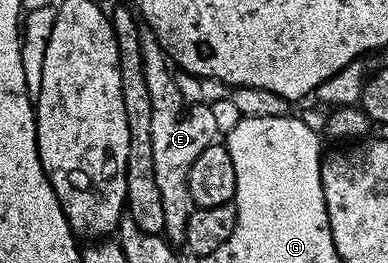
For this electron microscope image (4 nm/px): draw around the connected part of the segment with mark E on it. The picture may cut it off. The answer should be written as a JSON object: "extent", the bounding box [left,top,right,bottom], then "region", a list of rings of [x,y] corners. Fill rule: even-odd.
{"extent":[139,30,220,246],"region":[[[143,30],[139,33],[139,40],[143,43],[141,54],[145,66],[145,82],[149,82],[149,96],[153,106],[153,166],[157,170],[157,186],[161,189],[161,202],[165,202],[165,236],[172,245],[179,246],[186,238],[186,228],[189,226],[190,216],[193,211],[191,195],[189,194],[189,174],[193,170],[193,162],[209,150],[220,139],[216,119],[213,118],[213,110],[206,103],[187,104],[185,98],[177,88],[175,72],[172,61],[169,59],[163,41],[155,37],[154,32]]]}

